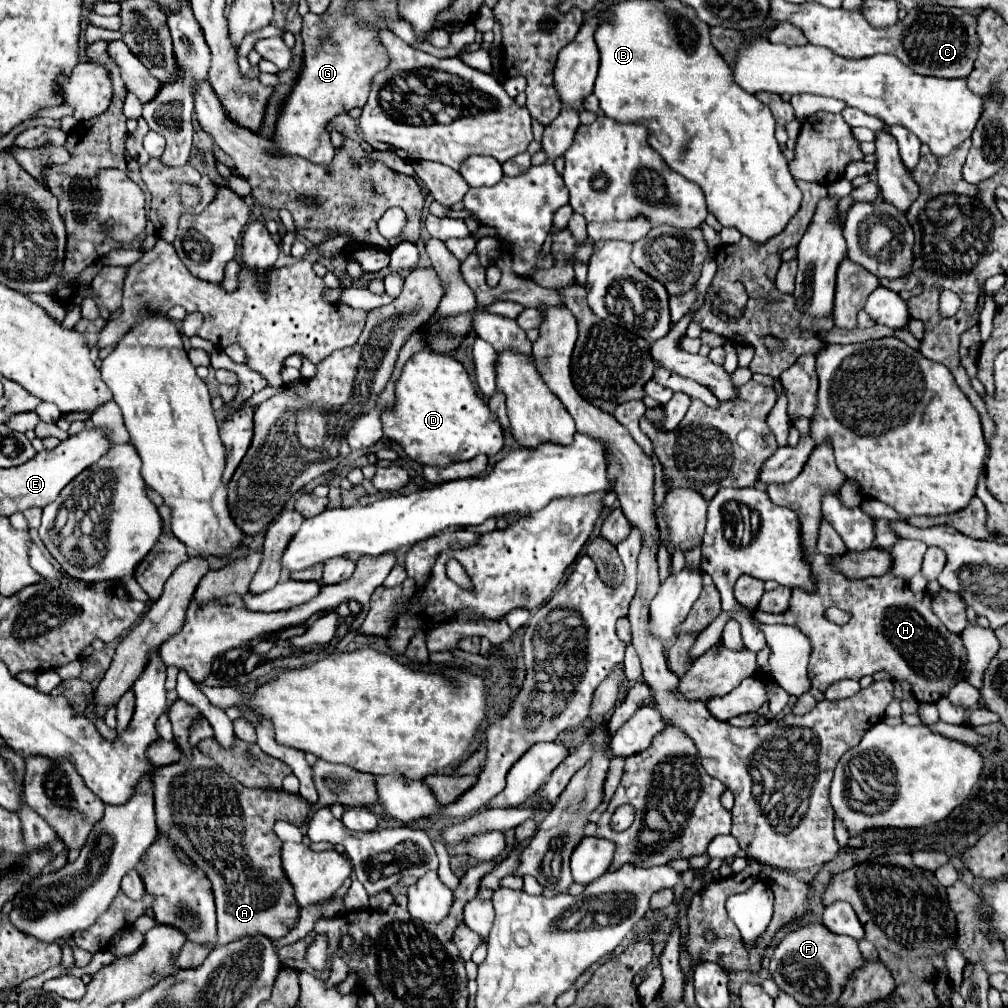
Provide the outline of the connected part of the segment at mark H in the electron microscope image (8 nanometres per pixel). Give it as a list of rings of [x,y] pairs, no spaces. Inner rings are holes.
[[[816,554],[811,562],[812,579],[816,581],[816,592],[807,592],[800,588],[792,590],[792,604],[788,612],[782,614],[768,614],[756,610],[756,618],[764,624],[792,624],[798,626],[806,636],[812,640],[812,656],[808,666],[808,676],[812,680],[812,688],[824,692],[830,684],[852,678],[860,680],[862,676],[873,675],[874,672],[888,672],[896,680],[904,680],[912,686],[914,696],[918,702],[938,702],[948,694],[948,690],[964,678],[966,672],[966,648],[960,636],[948,632],[938,616],[930,608],[930,596],[912,594],[906,580],[896,578],[892,574],[864,578],[864,580],[848,580],[836,568],[830,568],[828,558]],[[830,606],[840,606],[842,610],[850,612],[852,618],[848,624],[836,626],[828,624],[824,618],[824,610]]]

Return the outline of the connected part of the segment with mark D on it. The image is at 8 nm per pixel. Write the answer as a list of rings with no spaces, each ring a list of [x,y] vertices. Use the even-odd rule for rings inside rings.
[[[428,348],[412,354],[394,384],[394,396],[394,406],[380,414],[384,436],[400,444],[420,464],[448,466],[476,454],[494,456],[504,446],[498,418],[478,398],[464,366],[450,354],[430,352]]]

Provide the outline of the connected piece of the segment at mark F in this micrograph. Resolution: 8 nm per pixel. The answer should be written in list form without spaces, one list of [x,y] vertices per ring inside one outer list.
[[[808,924],[808,926],[796,926],[780,940],[770,958],[770,974],[772,978],[776,978],[778,988],[790,994],[798,1004],[828,1006],[838,1002],[846,978],[860,964],[862,964],[862,954],[854,938],[832,934],[824,924]]]

